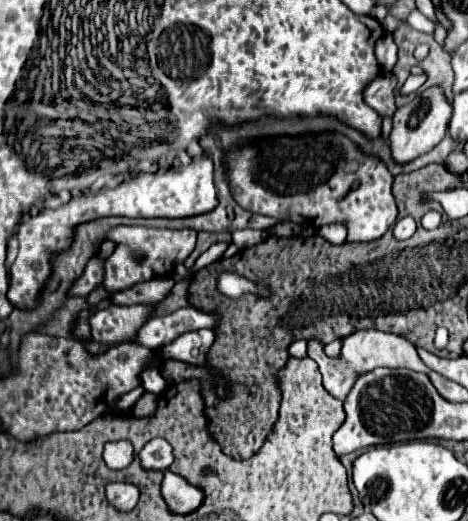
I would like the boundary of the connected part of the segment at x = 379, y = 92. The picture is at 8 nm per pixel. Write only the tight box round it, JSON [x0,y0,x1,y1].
[362,71,398,117]

